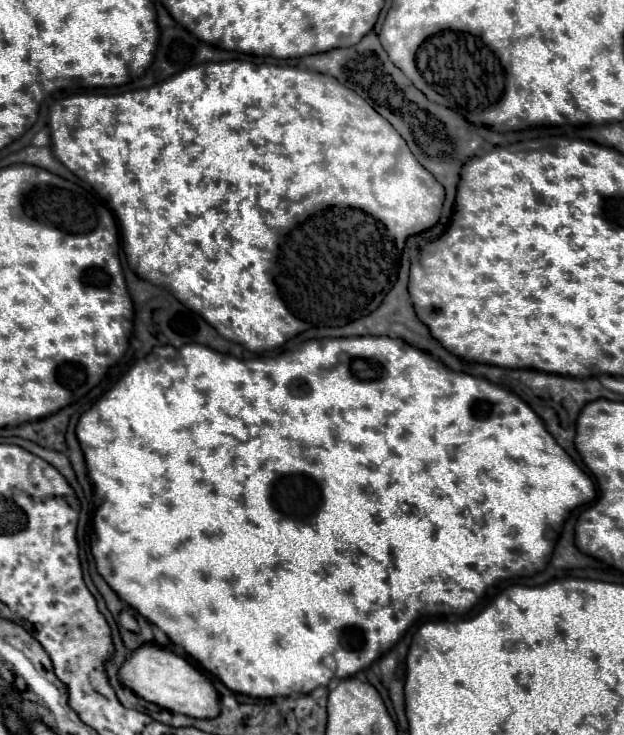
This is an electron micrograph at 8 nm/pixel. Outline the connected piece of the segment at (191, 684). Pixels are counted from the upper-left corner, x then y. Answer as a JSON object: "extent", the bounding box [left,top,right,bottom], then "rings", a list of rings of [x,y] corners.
{"extent":[120,645,220,719],"rings":[[[156,645],[138,647],[120,669],[120,679],[134,693],[150,703],[160,705],[172,713],[182,713],[192,719],[214,719],[220,715],[220,695],[212,687],[212,681],[194,669],[184,657],[174,655],[168,649]]]}

